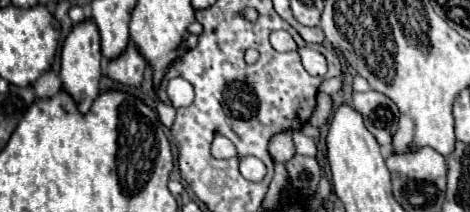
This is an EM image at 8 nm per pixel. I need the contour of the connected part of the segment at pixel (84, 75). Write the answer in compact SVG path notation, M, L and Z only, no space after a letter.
M86 19L78 25L74 25L74 29L70 31L70 35L66 37L64 45L62 45L62 71L60 71L60 81L62 81L62 89L72 95L76 107L80 113L88 113L90 105L94 103L94 99L98 97L98 85L100 85L100 61L102 61L102 53L100 53L100 35L98 29L94 25L94 21Z

